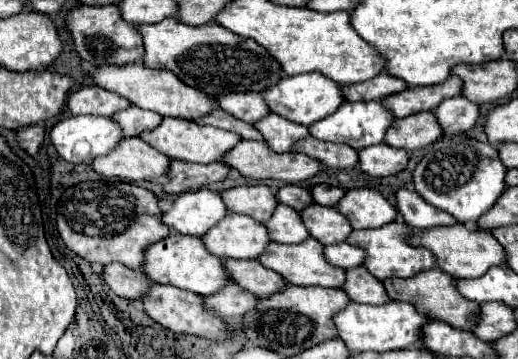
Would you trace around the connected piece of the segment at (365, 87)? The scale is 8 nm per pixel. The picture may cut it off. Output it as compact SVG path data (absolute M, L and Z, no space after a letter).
M379 73L371 81L355 83L355 85L343 85L343 95L347 101L373 101L373 99L385 99L389 95L401 93L407 85L399 81L397 77L387 77L387 73Z

